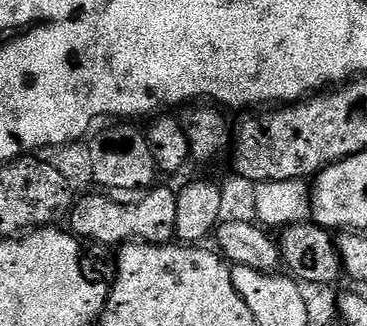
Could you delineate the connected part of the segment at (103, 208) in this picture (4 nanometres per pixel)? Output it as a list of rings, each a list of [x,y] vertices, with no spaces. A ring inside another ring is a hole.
[[[162,184],[148,189],[136,202],[114,202],[114,197],[103,192],[87,194],[76,201],[69,211],[70,233],[88,243],[118,248],[129,242],[167,244],[175,238],[177,193]]]

